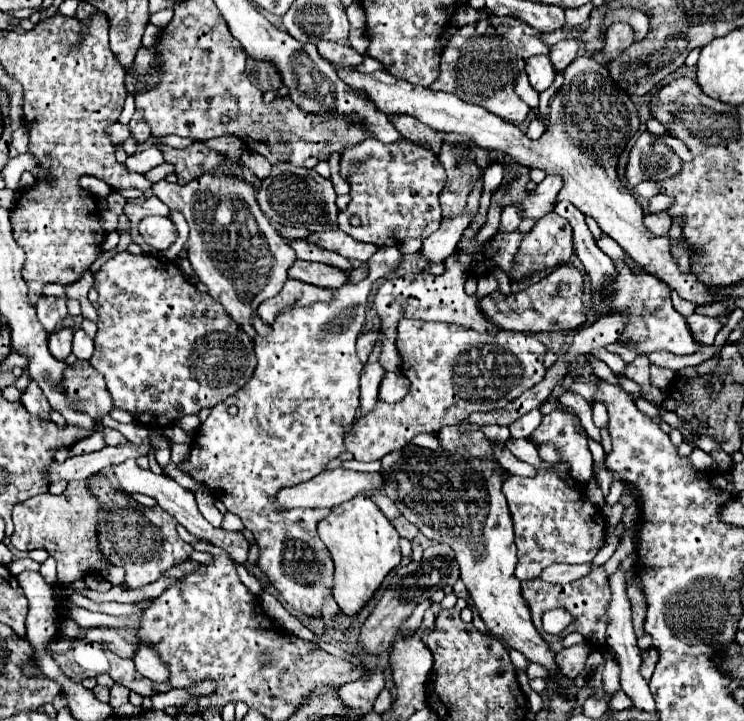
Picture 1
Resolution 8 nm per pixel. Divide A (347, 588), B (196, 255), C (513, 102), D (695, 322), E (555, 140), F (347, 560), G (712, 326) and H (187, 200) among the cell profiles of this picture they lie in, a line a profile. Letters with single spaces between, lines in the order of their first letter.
A F
B H
C
D G
E

